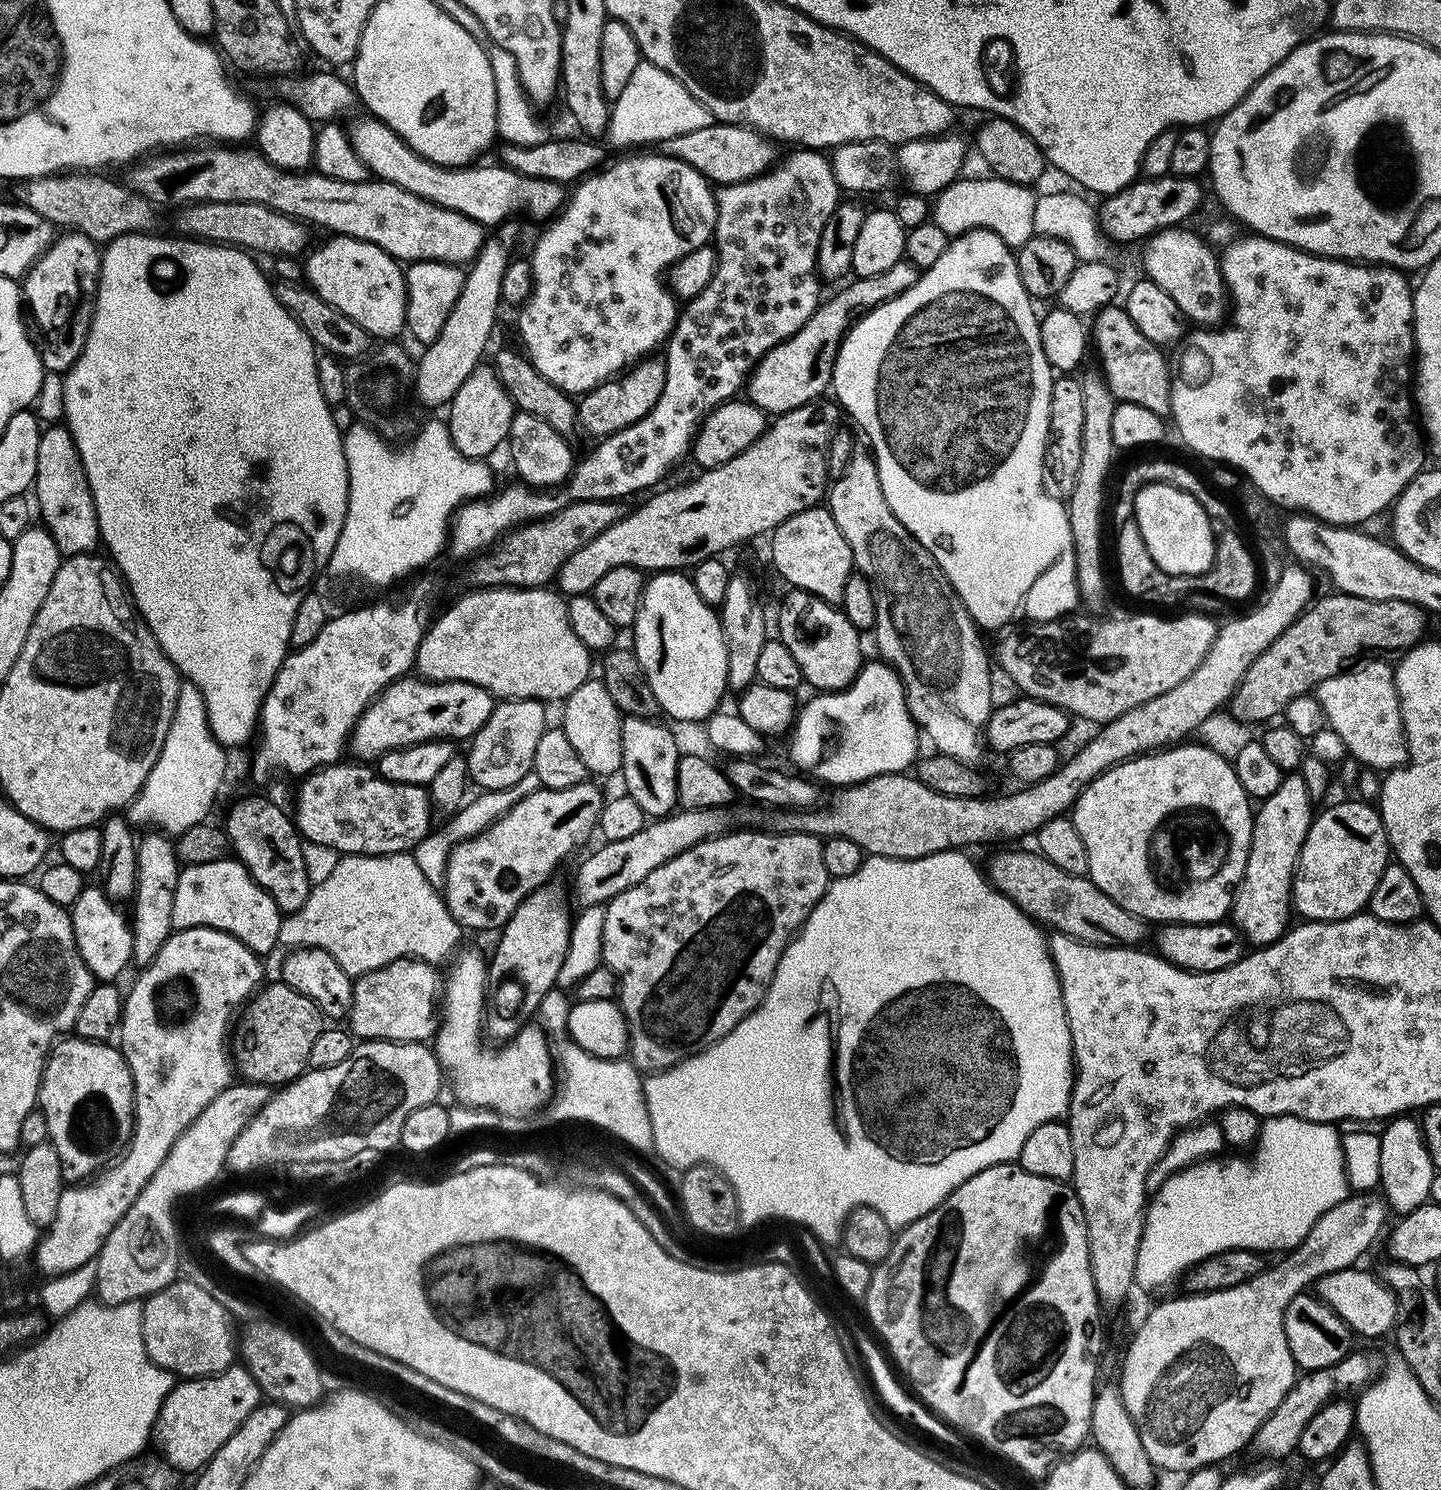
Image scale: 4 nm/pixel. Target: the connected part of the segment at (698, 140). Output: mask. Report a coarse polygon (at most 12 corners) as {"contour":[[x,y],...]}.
{"contour":[[710,122],[658,152],[723,186],[770,170],[775,145],[741,124]]}

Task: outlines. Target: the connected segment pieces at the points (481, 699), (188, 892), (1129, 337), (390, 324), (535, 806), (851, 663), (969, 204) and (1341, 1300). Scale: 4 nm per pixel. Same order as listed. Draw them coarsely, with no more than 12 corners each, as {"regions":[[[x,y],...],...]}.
{"regions":[[[401,678],[352,727],[372,762],[467,741],[494,697],[461,680]],[[235,858],[180,869],[172,928],[217,928],[257,954],[280,907]],[[1123,306],[1090,324],[1118,402],[1172,414],[1172,368]],[[365,240],[307,253],[313,292],[373,338],[406,328],[405,269]],[[540,787],[453,849],[442,895],[503,929],[591,838],[604,796]],[[792,588],[778,638],[803,683],[841,692],[865,667],[862,633]],[[985,175],[943,188],[930,218],[949,238],[985,228],[1019,250],[1037,193]],[[1343,1268],[1314,1292],[1357,1337],[1396,1327],[1396,1295],[1375,1271]]]}

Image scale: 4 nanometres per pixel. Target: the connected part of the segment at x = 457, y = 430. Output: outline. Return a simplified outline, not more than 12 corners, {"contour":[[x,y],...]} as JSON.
{"contour":[[481,366],[447,405],[454,446],[488,458],[508,438],[514,405]]}

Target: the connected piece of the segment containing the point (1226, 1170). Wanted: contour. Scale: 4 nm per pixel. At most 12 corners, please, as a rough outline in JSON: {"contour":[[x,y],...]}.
{"contour":[[1263,1121],[1256,1157],[1219,1123],[1155,1166],[1137,1289],[1226,1250],[1283,1253],[1292,1208],[1379,1185],[1375,1131]]}

